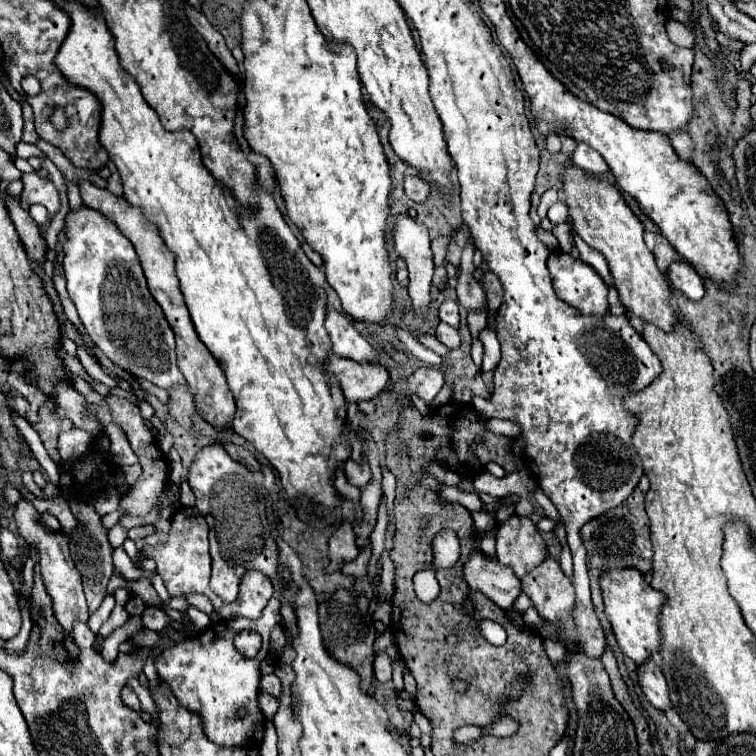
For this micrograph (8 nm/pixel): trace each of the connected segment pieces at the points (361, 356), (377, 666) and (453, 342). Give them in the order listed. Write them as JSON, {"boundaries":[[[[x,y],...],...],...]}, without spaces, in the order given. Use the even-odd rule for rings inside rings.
{"boundaries":[[[[332,304],[326,306],[326,330],[332,340],[332,352],[340,358],[354,360],[358,364],[378,364],[374,346],[354,328],[350,318],[336,312]]],[[[386,650],[376,654],[376,662],[374,662],[374,674],[378,682],[390,682],[392,680],[392,658],[386,654]]],[[[440,324],[440,326],[436,328],[436,338],[438,338],[444,346],[448,346],[448,348],[458,348],[458,346],[460,346],[460,334],[458,334],[458,330],[450,328],[448,324]]]]}

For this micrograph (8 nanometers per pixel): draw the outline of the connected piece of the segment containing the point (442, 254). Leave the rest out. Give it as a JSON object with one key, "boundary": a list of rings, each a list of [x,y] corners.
{"boundary":[[[442,236],[442,238],[436,238],[432,240],[432,252],[434,252],[434,266],[440,266],[444,264],[444,258],[446,258],[446,250],[448,250],[448,236]]]}

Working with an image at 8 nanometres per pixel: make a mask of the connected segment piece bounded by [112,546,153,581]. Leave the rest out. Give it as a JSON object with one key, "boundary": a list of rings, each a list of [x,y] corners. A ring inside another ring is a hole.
{"boundary":[[[122,546],[114,549],[112,558],[114,566],[128,581],[137,580],[140,577],[151,578],[153,576],[153,572],[148,572],[135,567],[131,558],[126,554]]]}

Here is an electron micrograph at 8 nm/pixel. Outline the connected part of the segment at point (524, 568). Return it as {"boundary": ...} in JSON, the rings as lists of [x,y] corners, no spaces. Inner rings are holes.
{"boundary":[[[510,516],[496,526],[496,550],[498,562],[510,566],[518,578],[524,578],[546,556],[544,540],[528,516]]]}

